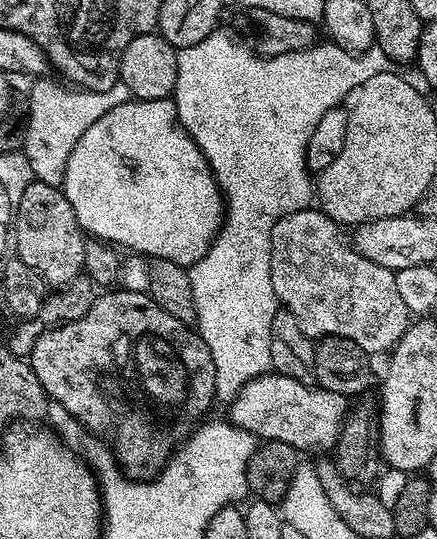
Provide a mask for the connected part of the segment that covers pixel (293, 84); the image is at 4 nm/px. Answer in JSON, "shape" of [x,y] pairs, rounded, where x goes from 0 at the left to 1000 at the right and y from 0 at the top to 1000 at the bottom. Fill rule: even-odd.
{"shape":[[[508,58],[481,61],[460,80],[407,93],[396,186],[410,230],[462,280],[515,367],[515,416],[533,432],[561,436],[556,421],[565,410],[579,425],[588,425],[579,429],[588,440],[606,440],[606,429],[622,425],[620,408],[638,403],[643,388],[661,388],[668,395],[700,388],[705,384],[693,378],[684,358],[716,358],[716,343],[648,343],[648,336],[666,336],[675,321],[613,319],[611,291],[620,291],[629,306],[684,306],[684,299],[703,299],[707,256],[748,204],[778,197],[854,137],[883,134],[895,115],[865,83],[815,100],[789,95],[760,76],[638,100],[586,98]],[[620,364],[634,373],[627,375]]]}

